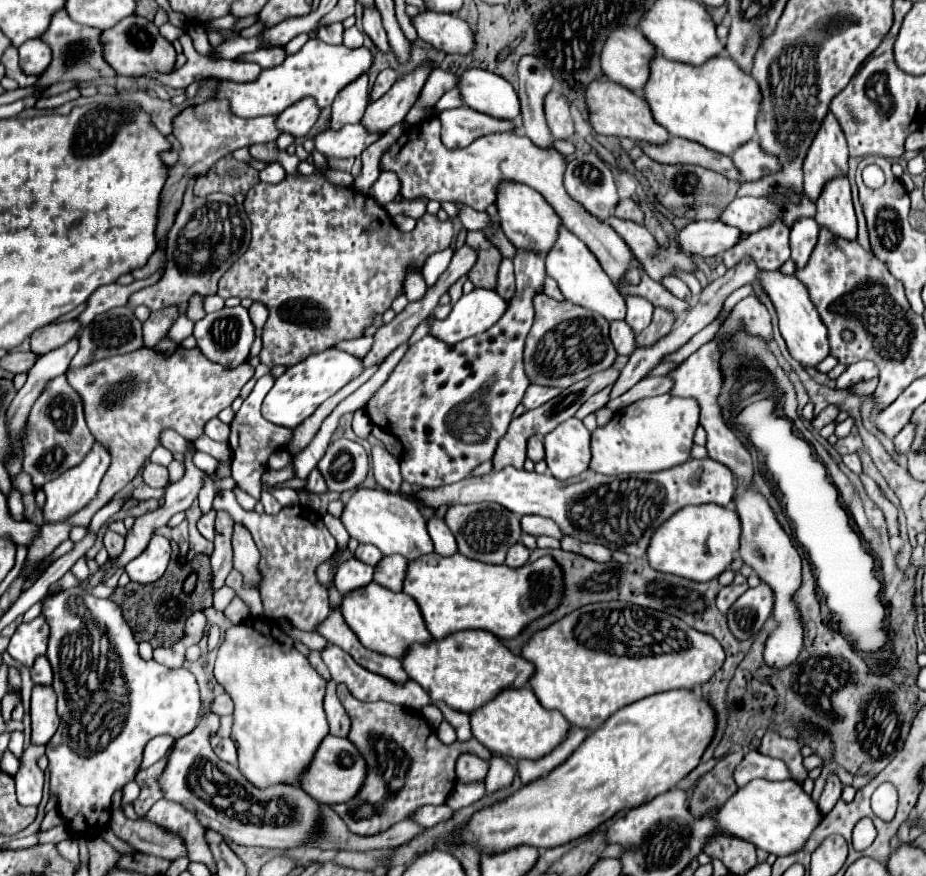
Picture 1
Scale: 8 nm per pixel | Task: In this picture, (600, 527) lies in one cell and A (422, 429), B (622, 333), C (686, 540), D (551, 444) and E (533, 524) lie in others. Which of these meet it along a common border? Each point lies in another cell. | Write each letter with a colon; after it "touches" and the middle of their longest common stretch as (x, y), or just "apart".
A: touches (444, 484)
B: apart
C: touches (676, 512)
D: touches (566, 478)
E: touches (548, 518)

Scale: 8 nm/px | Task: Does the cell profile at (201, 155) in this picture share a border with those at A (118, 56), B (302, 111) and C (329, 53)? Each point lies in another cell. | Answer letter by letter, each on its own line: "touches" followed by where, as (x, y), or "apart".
A: apart
B: touches (276, 125)
C: touches (236, 114)

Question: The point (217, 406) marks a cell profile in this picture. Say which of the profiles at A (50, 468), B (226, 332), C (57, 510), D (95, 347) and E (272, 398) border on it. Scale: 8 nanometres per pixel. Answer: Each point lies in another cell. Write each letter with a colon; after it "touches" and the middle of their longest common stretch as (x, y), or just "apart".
A: touches (83, 407)
B: touches (218, 362)
C: touches (98, 487)
D: touches (105, 358)
E: apart

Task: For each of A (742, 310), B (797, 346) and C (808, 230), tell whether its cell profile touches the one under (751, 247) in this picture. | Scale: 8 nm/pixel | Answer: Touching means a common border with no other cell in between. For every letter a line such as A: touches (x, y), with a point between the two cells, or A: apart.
A: apart
B: touches (769, 271)
C: touches (789, 243)

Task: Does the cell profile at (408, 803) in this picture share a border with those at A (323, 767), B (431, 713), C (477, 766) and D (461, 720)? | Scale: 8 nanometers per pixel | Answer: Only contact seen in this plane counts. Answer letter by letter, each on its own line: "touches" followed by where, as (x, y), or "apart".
A: touches (366, 772)
B: touches (426, 720)
C: touches (461, 754)
D: touches (464, 741)

